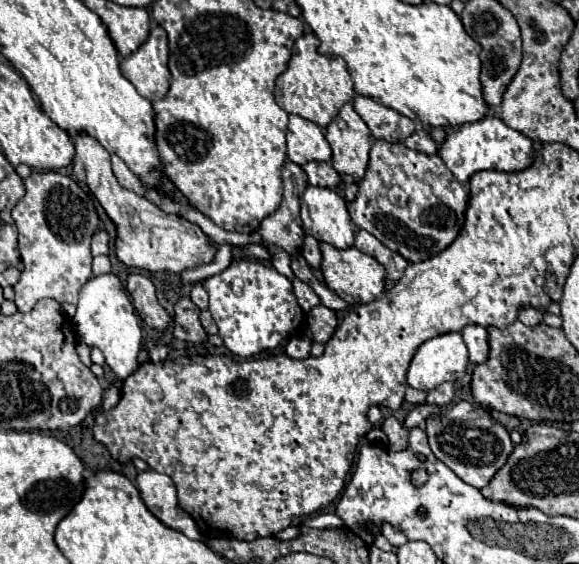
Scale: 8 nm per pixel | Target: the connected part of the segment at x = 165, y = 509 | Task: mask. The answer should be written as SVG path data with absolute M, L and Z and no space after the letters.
M143 471L137 475L137 489L147 509L167 527L185 533L191 539L201 539L195 521L179 509L177 491L169 475L159 475L157 471Z

